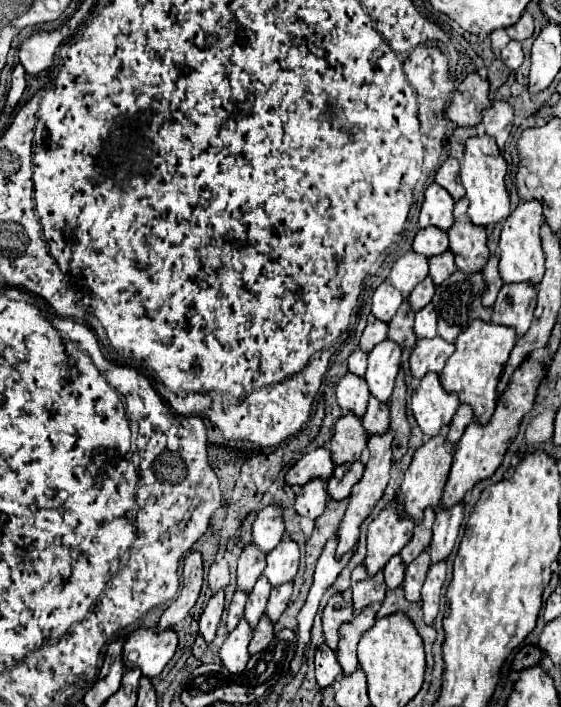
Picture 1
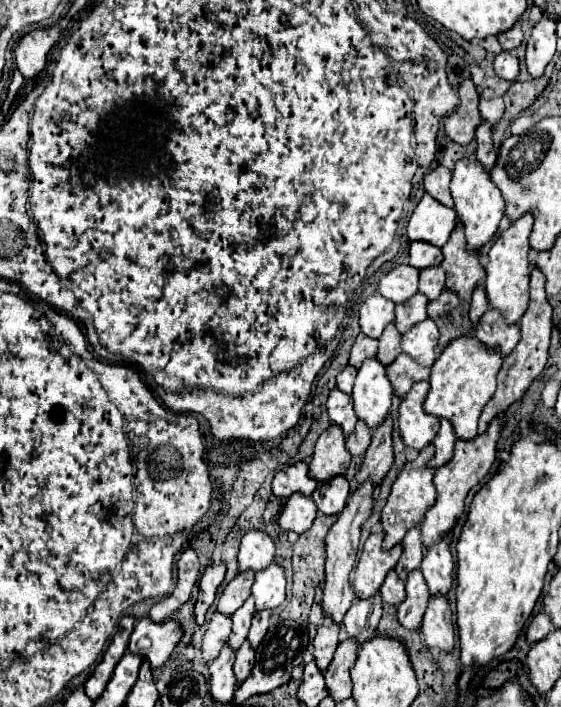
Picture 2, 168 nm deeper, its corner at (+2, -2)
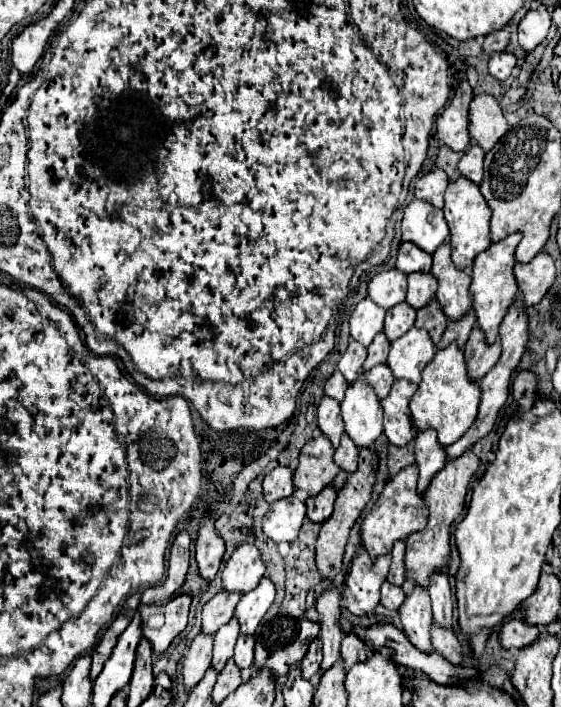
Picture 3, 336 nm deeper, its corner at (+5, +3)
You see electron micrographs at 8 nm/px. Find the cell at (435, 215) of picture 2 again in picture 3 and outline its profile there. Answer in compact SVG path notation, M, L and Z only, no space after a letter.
M417 199L405 207L401 231L403 241L415 243L427 253L433 253L449 237L449 225L445 225L443 209Z

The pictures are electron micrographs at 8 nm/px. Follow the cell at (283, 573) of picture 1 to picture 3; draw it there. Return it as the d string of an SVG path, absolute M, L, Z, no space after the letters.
M263 577L259 581L257 589L251 589L249 593L245 593L241 597L241 601L237 603L235 617L241 623L241 633L245 633L245 635L255 633L259 621L263 619L263 615L267 613L267 609L273 605L273 601L275 601L273 581L269 581L267 577Z

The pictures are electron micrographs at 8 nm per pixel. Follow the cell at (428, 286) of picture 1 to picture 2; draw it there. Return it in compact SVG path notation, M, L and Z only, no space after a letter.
M418 292L408 302L396 306L396 320L394 320L394 324L396 324L400 334L408 332L412 326L416 326L418 322L426 320L426 304L428 304L428 300Z

